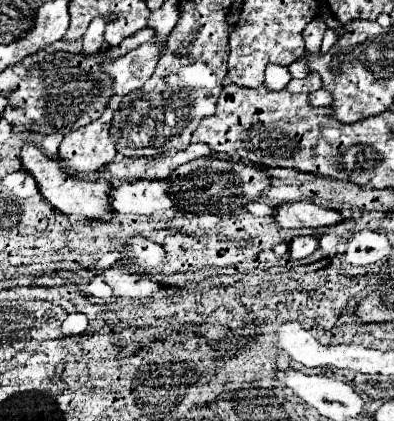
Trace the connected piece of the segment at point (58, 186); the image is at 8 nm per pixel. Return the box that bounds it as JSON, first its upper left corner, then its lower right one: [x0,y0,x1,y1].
[22,143,112,219]

